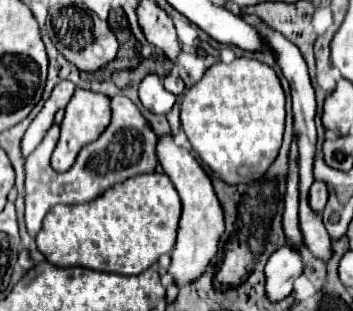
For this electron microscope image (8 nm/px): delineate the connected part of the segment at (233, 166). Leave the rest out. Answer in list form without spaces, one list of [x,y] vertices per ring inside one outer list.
[[[236,58],[230,64],[216,62],[206,70],[202,80],[184,92],[184,102],[180,110],[182,128],[192,144],[192,150],[200,160],[226,184],[248,184],[262,178],[272,162],[278,156],[282,134],[284,134],[284,90],[276,72],[254,60],[254,58]]]

